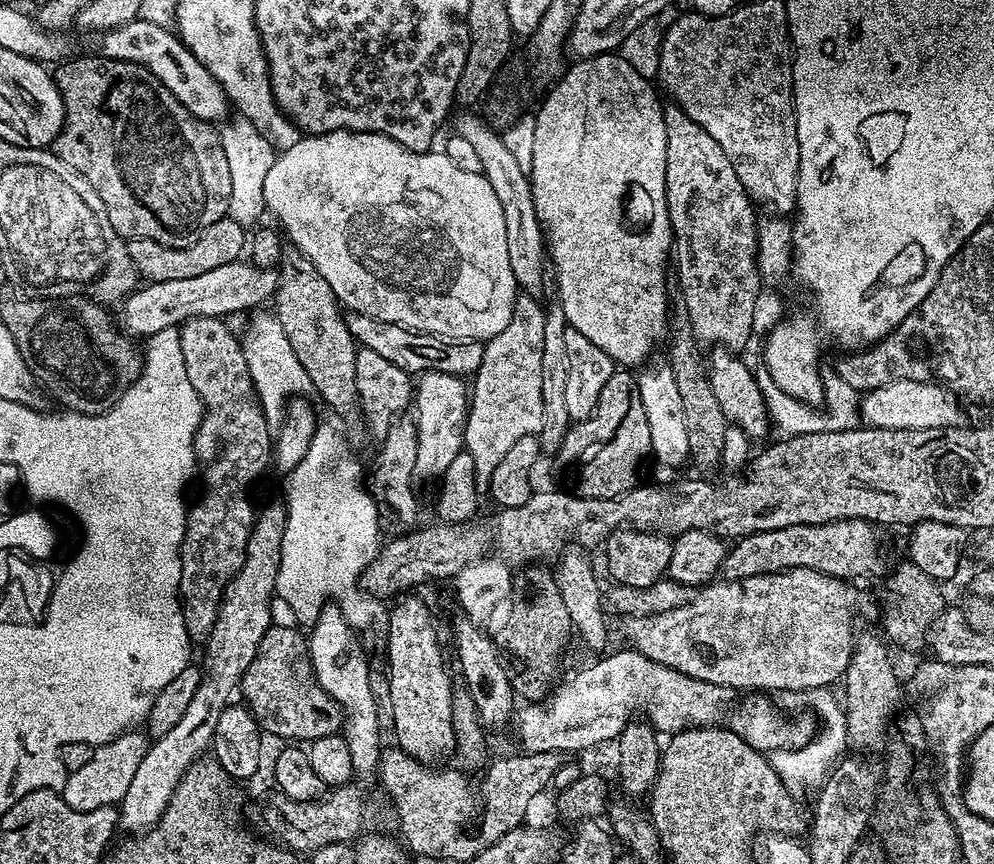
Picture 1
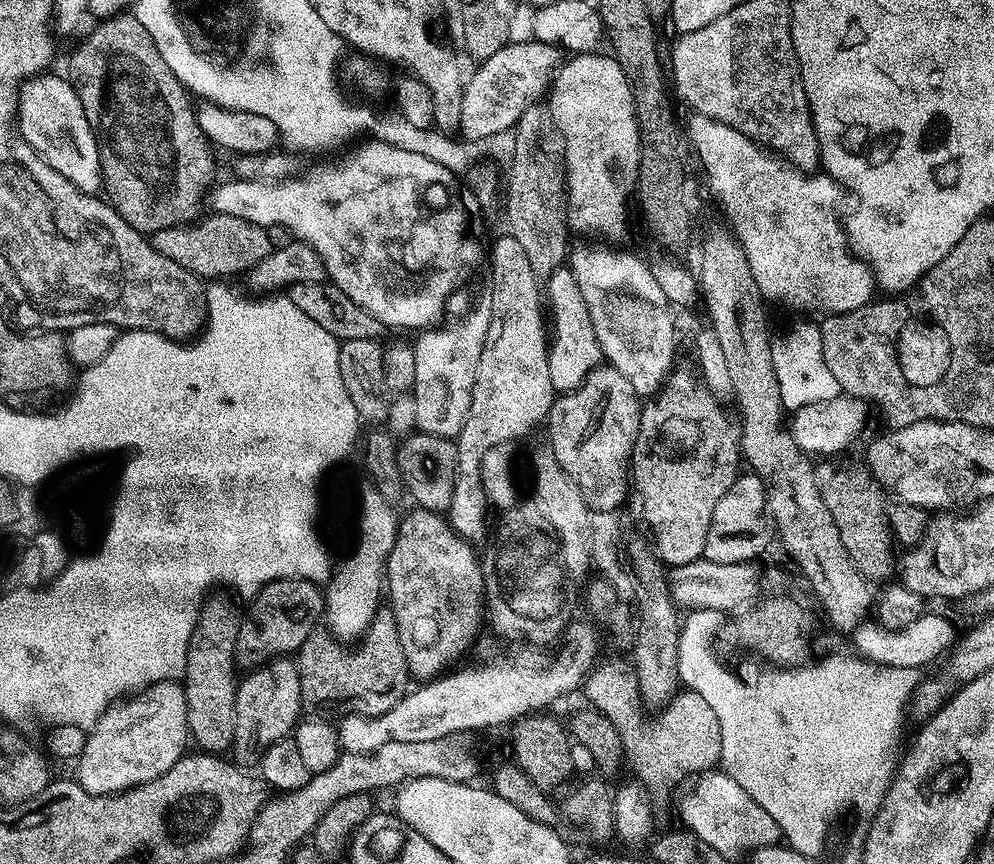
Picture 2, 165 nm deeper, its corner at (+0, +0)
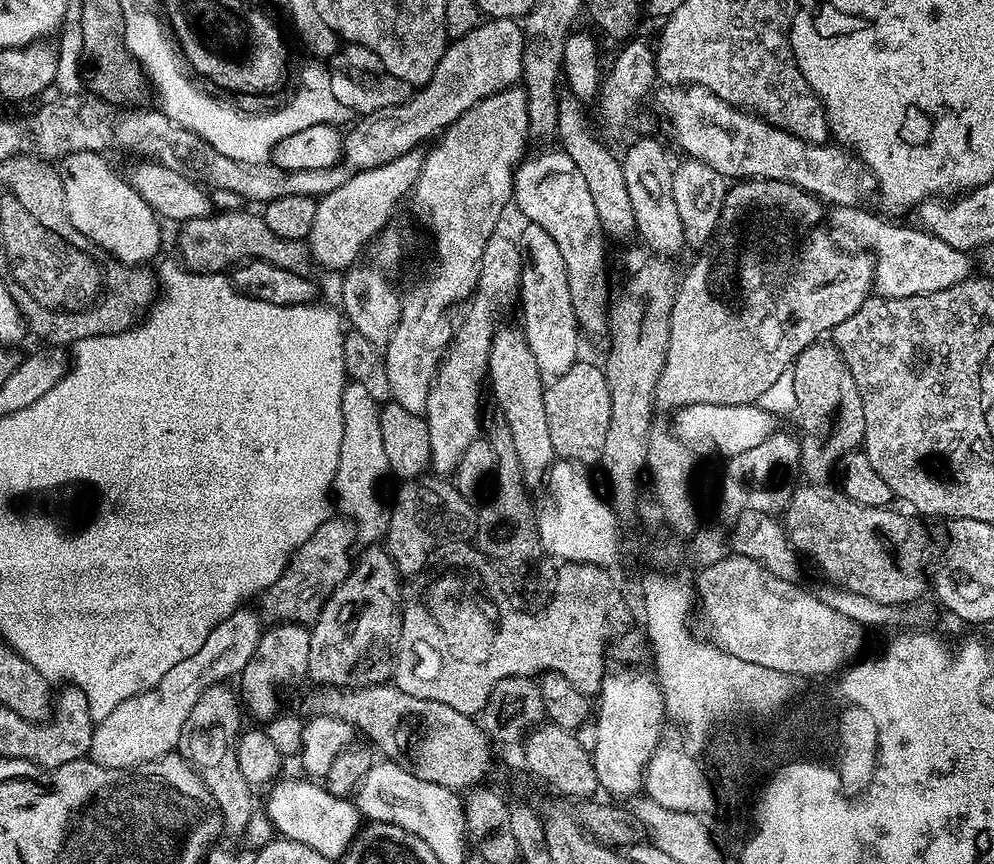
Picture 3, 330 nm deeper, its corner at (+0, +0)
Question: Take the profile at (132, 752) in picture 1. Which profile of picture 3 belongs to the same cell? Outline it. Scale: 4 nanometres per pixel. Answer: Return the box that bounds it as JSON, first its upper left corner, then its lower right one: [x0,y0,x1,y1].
[91,606,262,769]

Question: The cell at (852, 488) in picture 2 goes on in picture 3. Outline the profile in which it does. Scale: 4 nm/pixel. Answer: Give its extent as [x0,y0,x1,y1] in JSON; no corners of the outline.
[790,342,864,482]

